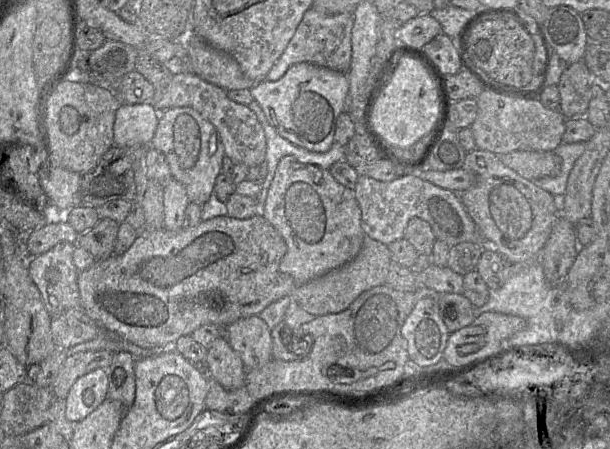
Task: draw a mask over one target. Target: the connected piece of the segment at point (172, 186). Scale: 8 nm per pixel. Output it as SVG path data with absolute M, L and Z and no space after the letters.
M173 177L164 187L164 221L163 226L170 231L182 228L184 214L190 203L185 187Z

